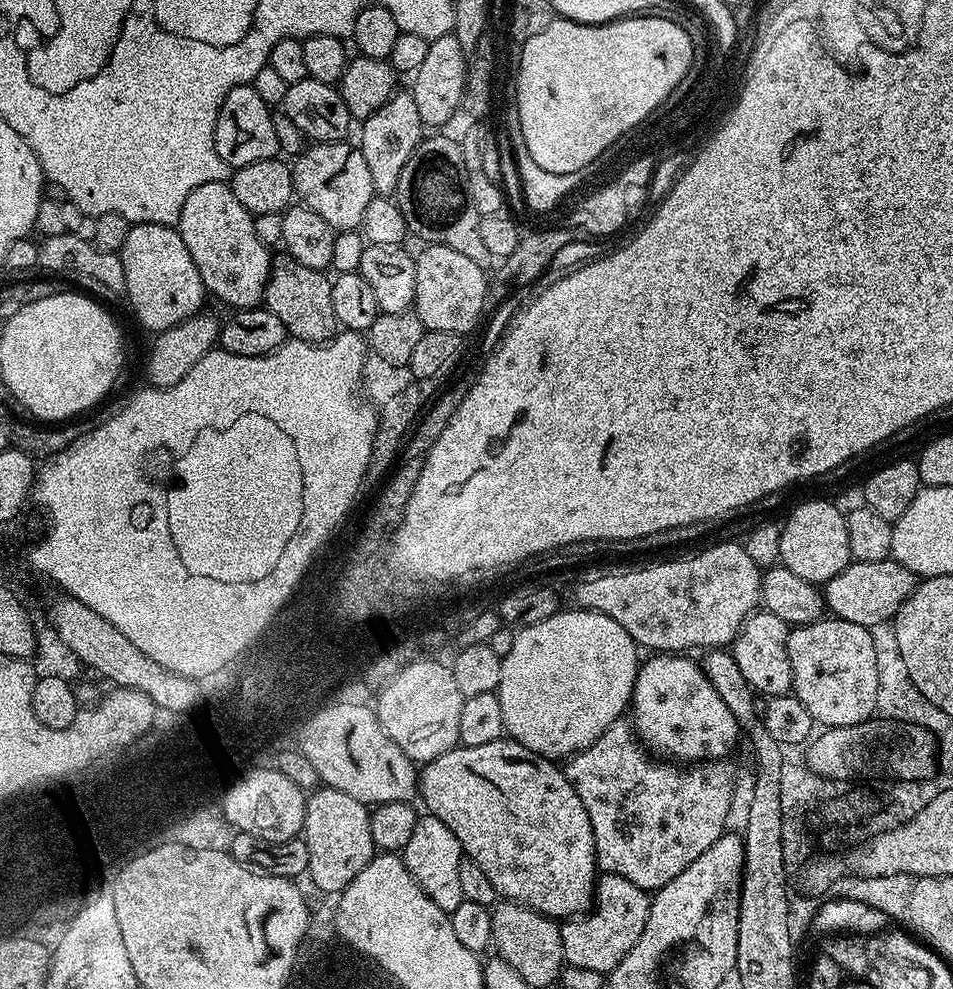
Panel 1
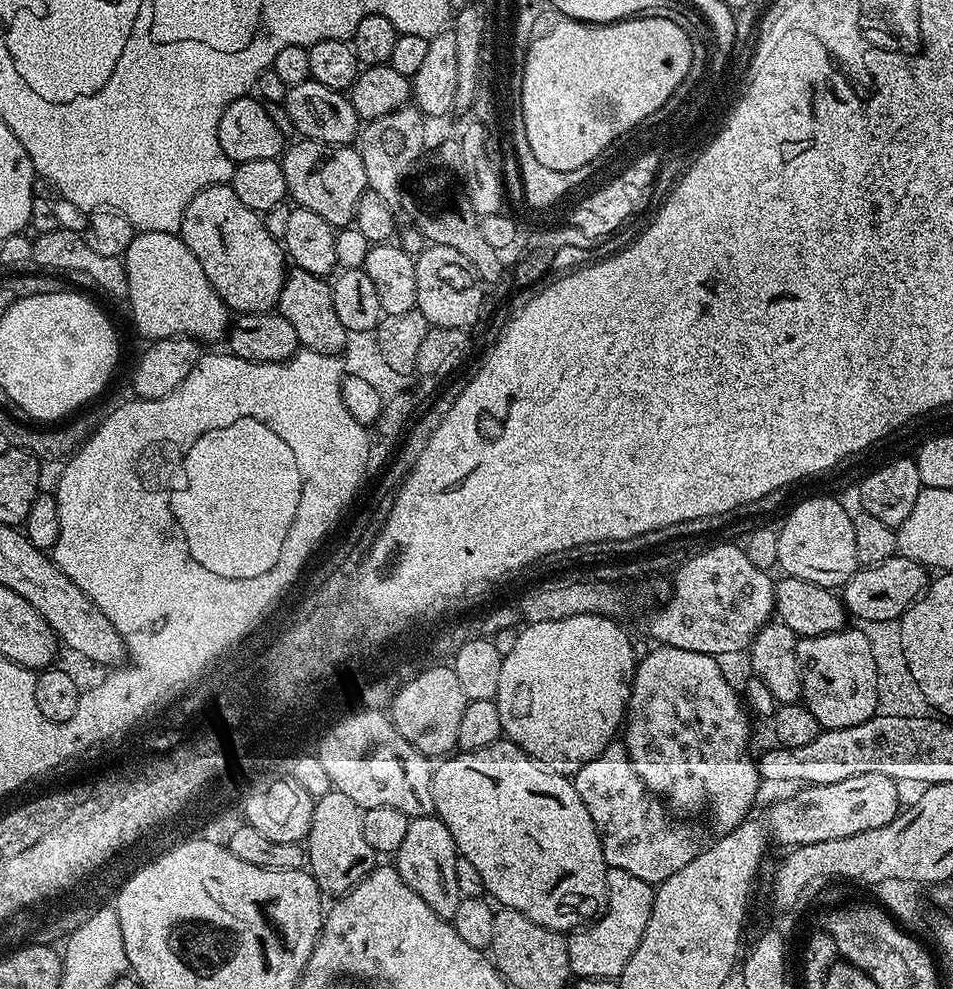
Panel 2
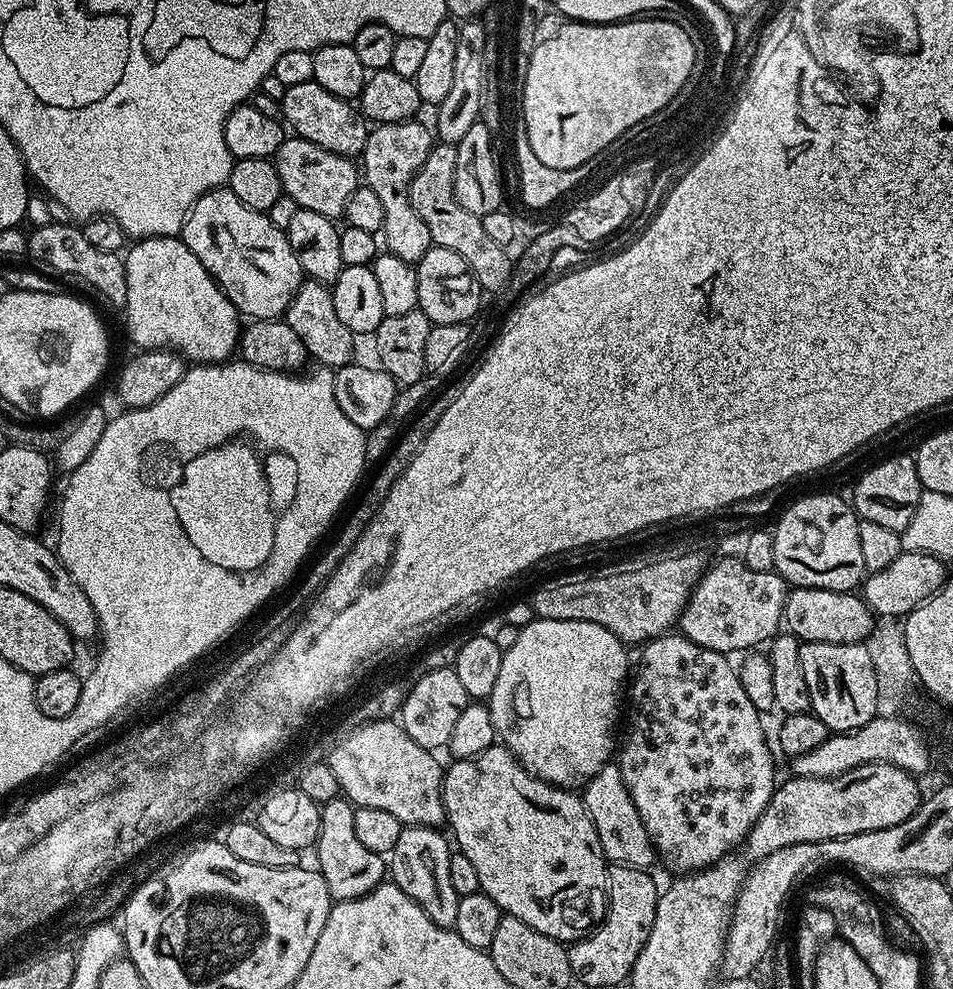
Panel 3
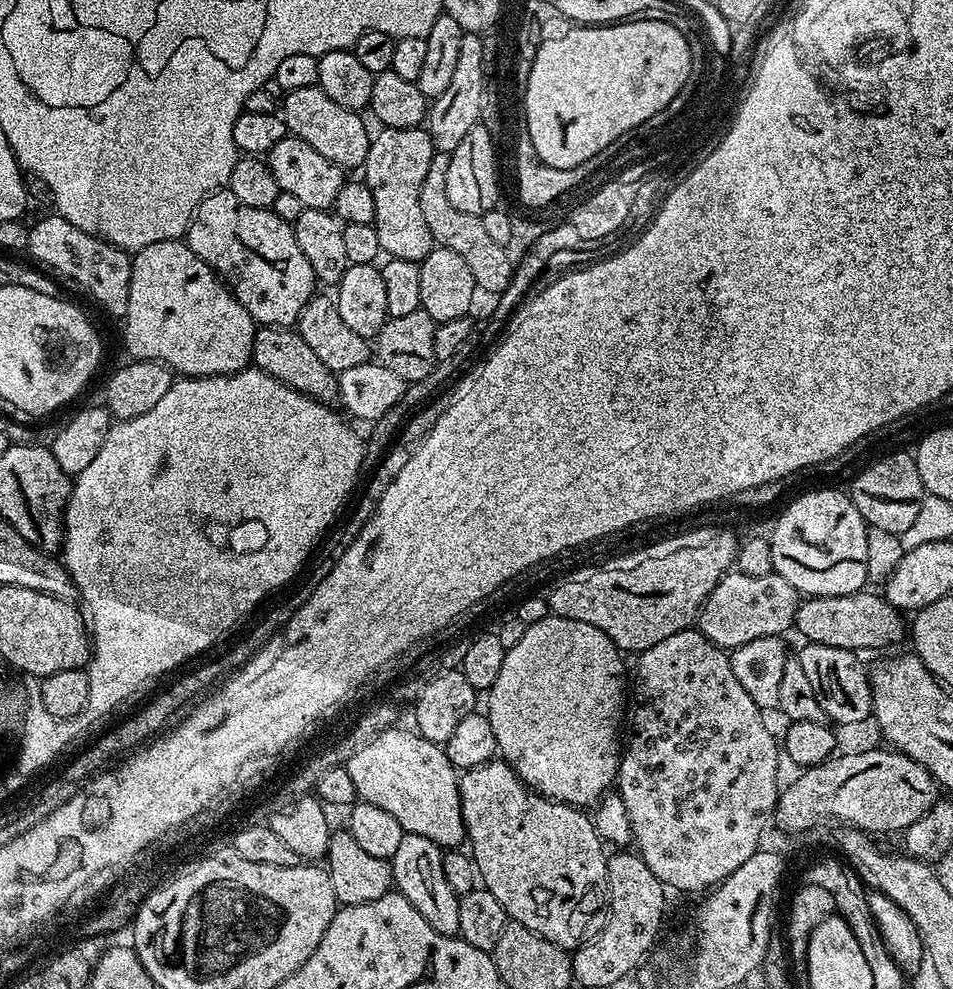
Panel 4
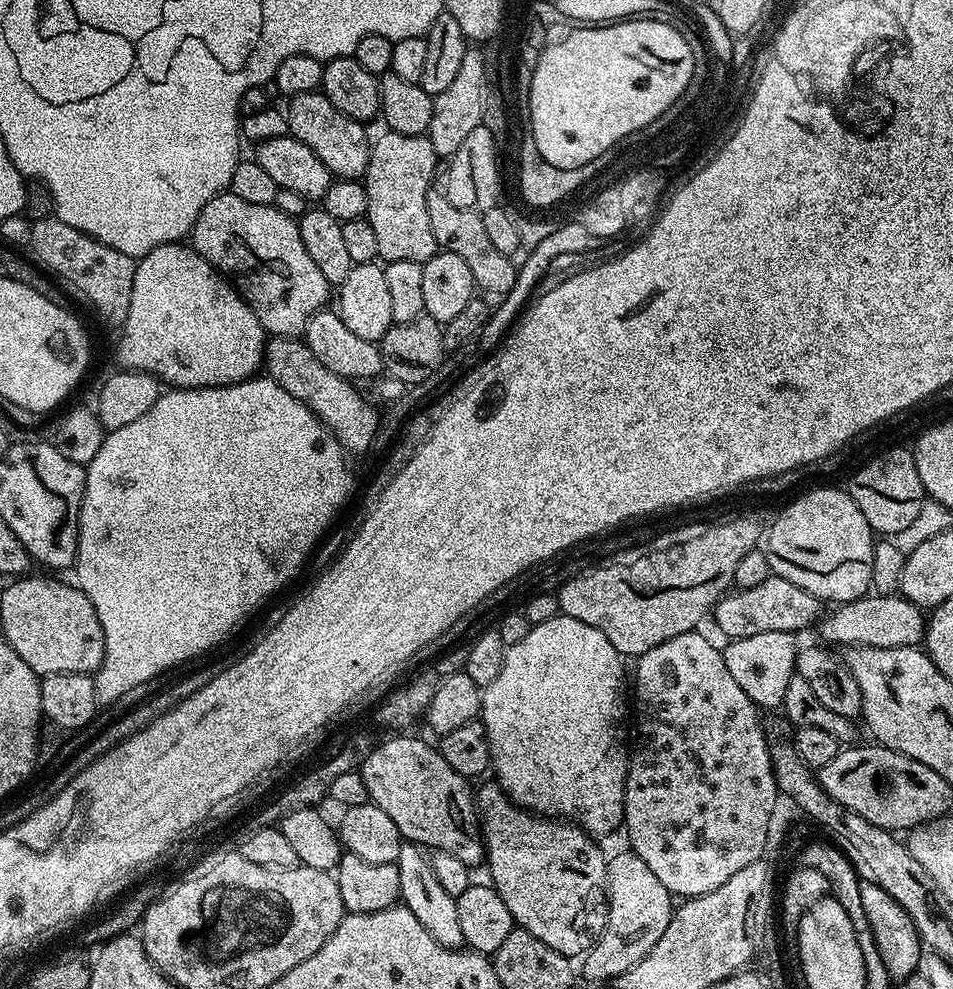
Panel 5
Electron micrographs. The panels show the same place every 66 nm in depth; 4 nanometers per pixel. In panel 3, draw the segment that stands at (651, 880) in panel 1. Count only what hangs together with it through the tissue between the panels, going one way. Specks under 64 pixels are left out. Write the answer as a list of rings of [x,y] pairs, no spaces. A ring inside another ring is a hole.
[[[609,762],[605,764],[604,768],[598,773],[597,776],[591,776],[588,779],[587,784],[583,785],[582,788],[582,799],[584,801],[584,805],[586,806],[586,810],[590,814],[590,818],[594,822],[594,826],[598,830],[598,838],[602,842],[602,850],[604,851],[605,860],[611,862],[612,864],[625,864],[626,866],[630,866],[631,868],[642,868],[645,870],[651,869],[653,866],[652,863],[657,863],[658,853],[655,848],[652,846],[652,839],[646,834],[646,826],[642,826],[642,818],[638,814],[638,810],[634,806],[634,802],[630,798],[630,794],[626,790],[626,782],[622,782],[622,774],[620,773],[619,767],[615,763]]]

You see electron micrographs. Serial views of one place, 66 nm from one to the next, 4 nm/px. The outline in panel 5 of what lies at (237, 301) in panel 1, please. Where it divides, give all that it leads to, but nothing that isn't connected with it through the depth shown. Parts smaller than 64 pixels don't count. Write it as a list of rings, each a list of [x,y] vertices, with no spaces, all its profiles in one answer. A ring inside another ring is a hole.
[[[225,190],[202,206],[190,244],[254,310],[269,337],[299,337],[315,312],[327,305],[330,286],[302,246],[299,223],[271,204],[254,206]]]

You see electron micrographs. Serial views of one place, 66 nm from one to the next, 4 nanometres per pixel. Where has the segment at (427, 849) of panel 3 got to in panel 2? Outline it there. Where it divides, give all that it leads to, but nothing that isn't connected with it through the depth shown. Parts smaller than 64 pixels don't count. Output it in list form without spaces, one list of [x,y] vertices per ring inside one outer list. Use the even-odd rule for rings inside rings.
[[[435,814],[414,816],[409,819],[406,826],[406,838],[402,846],[398,846],[394,853],[394,866],[402,882],[406,882],[406,886],[410,886],[410,890],[414,890],[414,894],[418,894],[418,898],[422,898],[422,902],[426,902],[426,906],[434,910],[434,914],[451,921],[454,910],[458,910],[458,902],[462,898],[454,871],[457,859],[454,838],[450,838],[450,830],[446,830],[440,819]]]

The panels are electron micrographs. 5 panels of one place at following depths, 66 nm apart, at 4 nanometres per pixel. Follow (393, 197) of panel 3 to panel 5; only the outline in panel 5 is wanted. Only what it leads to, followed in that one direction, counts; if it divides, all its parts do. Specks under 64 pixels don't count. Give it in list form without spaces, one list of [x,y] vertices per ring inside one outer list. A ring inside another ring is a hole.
[[[381,132],[377,140],[375,137],[371,141],[372,153],[362,177],[368,203],[366,219],[378,237],[379,259],[425,264],[438,251],[434,230],[430,230],[430,213],[426,210],[426,198],[434,188],[432,179],[436,176],[438,157],[427,135]]]

